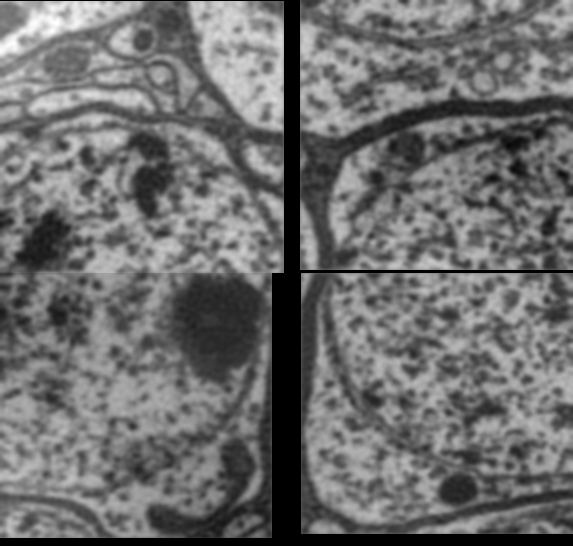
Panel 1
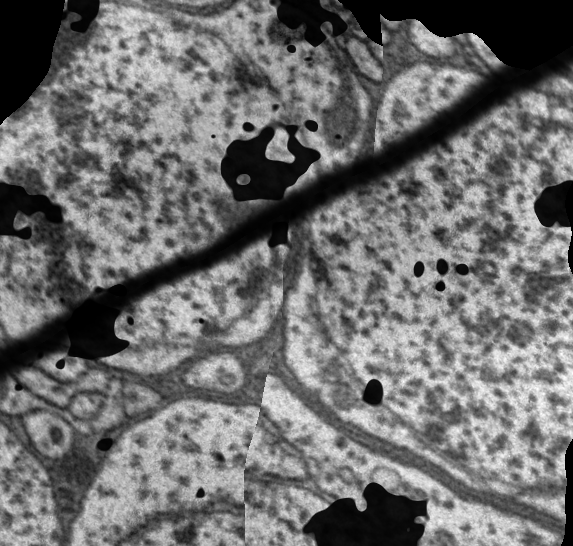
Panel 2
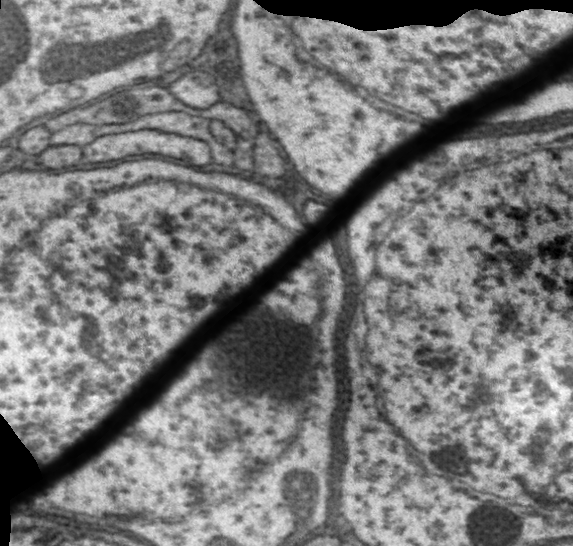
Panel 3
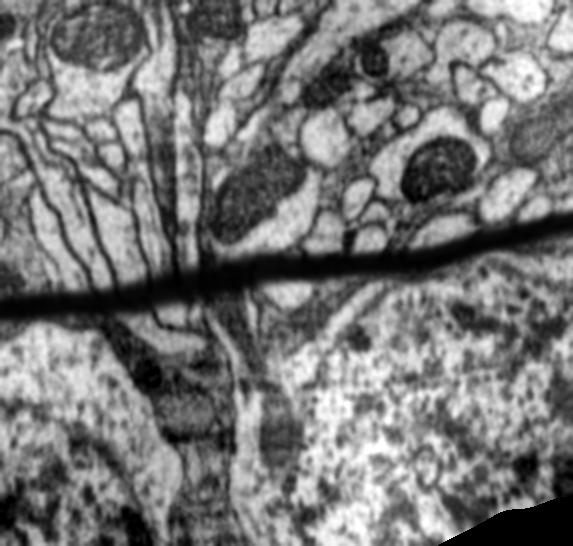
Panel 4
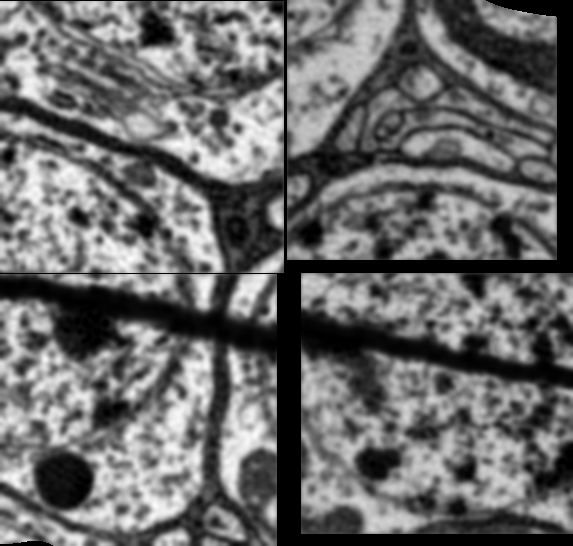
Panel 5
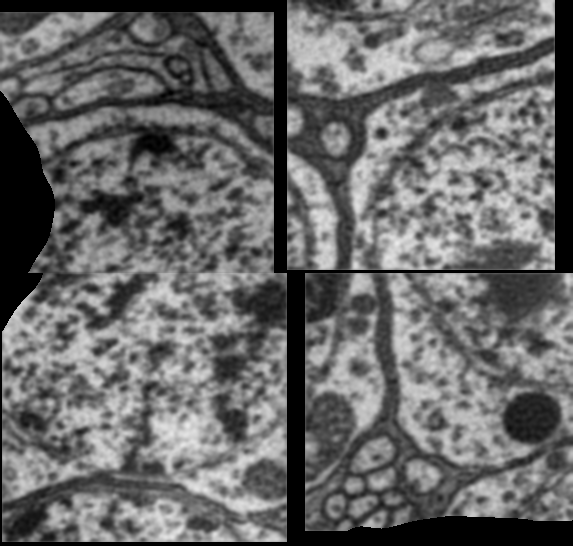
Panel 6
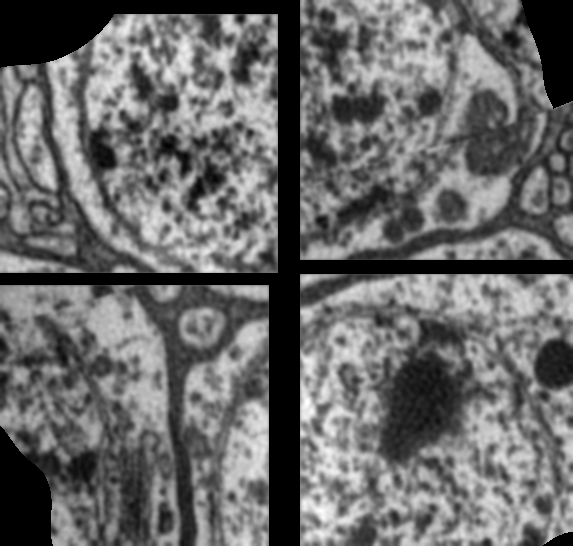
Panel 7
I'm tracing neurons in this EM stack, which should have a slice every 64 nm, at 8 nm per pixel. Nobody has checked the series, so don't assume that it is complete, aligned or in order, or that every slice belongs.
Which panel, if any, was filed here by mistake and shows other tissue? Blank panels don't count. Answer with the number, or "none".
4

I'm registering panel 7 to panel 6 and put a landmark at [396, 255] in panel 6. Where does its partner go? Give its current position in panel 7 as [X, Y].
[359, 331]

